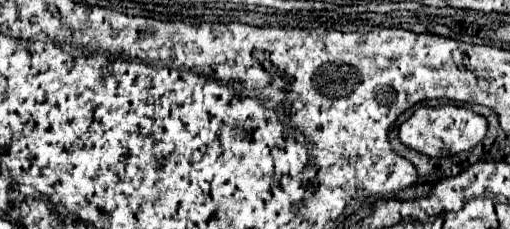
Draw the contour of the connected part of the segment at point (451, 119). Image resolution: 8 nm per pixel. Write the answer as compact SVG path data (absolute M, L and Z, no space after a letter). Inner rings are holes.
M444 105L444 107L422 107L418 109L406 123L400 125L398 129L398 137L400 141L418 151L424 153L428 157L448 157L448 155L458 155L458 153L466 153L472 147L476 147L484 135L486 135L486 119L464 109L464 107L452 107L452 105Z

